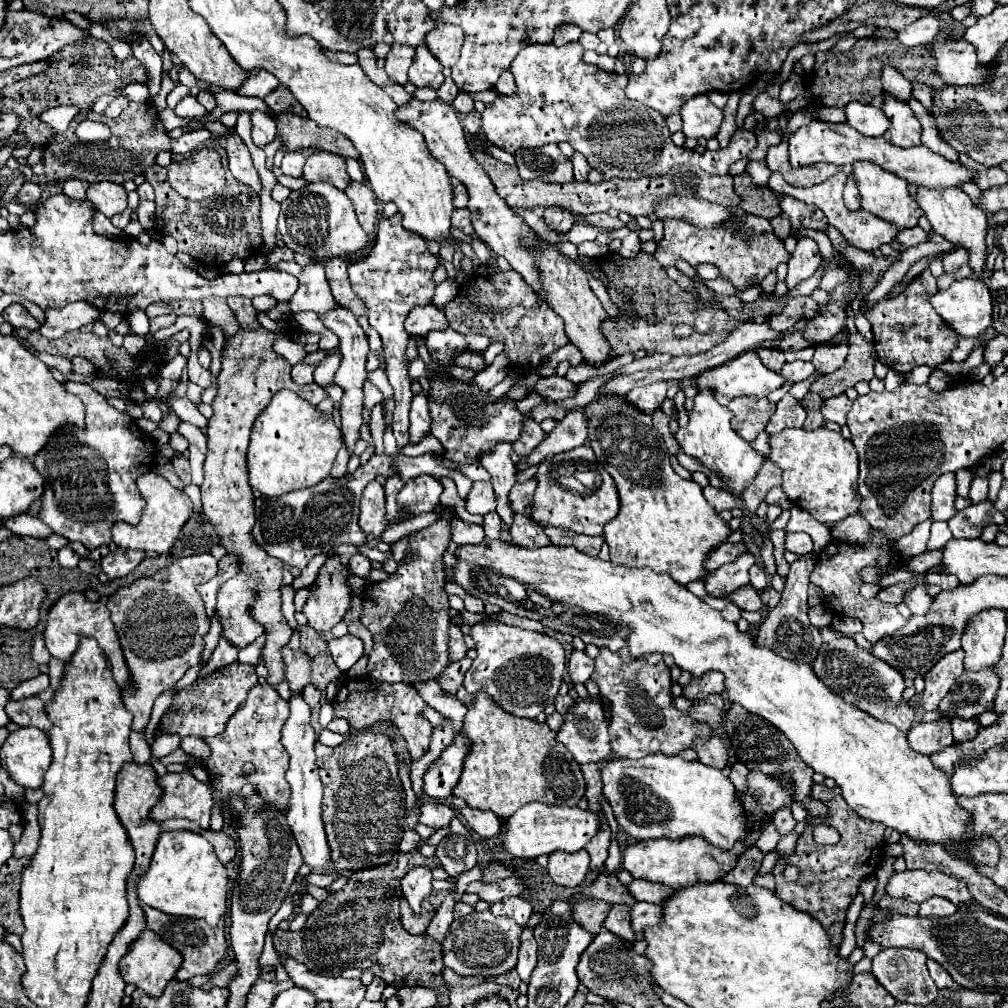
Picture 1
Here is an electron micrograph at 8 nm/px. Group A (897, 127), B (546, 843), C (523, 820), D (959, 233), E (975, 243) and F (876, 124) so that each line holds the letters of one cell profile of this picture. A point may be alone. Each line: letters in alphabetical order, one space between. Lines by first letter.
A
B C
D E
F

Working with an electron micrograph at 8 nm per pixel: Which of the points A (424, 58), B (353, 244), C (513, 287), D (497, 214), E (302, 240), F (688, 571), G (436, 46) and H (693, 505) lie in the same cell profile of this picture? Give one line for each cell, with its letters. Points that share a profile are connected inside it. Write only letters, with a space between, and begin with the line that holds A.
A
B E
C
D
F H
G

